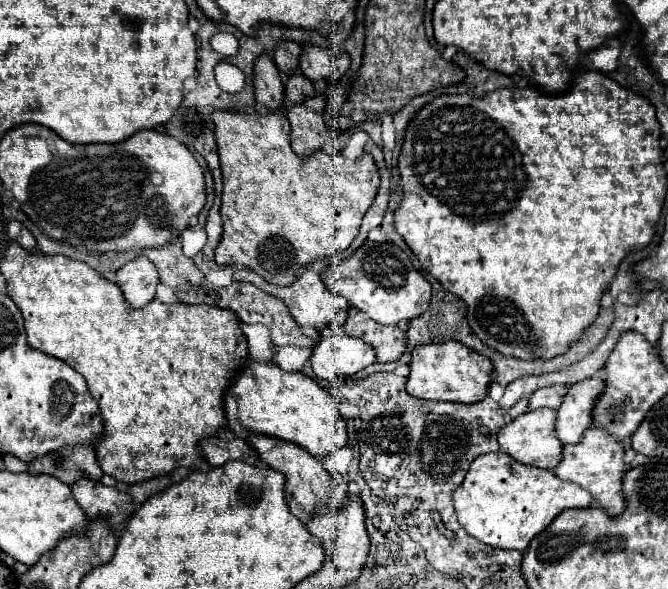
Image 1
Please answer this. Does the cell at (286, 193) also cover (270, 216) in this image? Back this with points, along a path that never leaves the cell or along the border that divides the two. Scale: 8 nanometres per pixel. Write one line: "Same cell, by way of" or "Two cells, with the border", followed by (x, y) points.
Same cell, by way of (281, 207)

